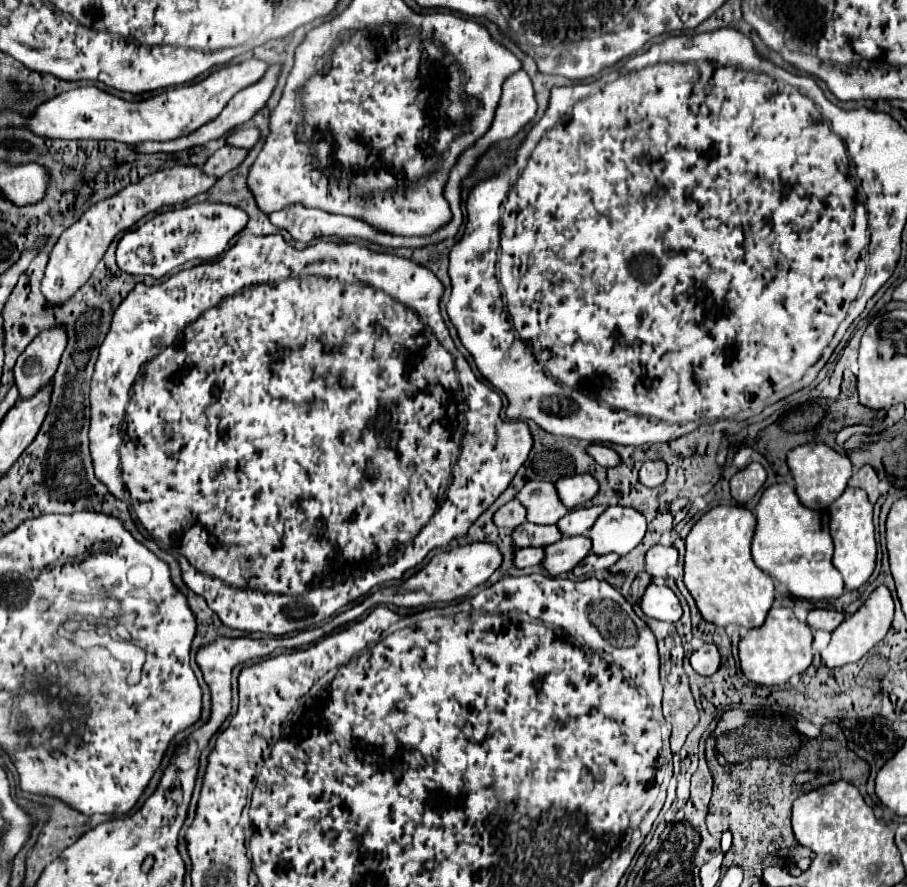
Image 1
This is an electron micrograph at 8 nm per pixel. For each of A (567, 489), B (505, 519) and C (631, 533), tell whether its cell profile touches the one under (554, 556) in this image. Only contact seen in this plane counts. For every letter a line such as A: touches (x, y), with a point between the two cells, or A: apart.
A: apart
B: apart
C: touches (589, 540)

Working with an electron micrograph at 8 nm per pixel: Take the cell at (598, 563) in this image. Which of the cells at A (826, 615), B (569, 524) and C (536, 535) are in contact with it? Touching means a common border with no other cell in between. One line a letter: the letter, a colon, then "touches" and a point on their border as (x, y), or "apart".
A: apart
B: apart
C: apart

